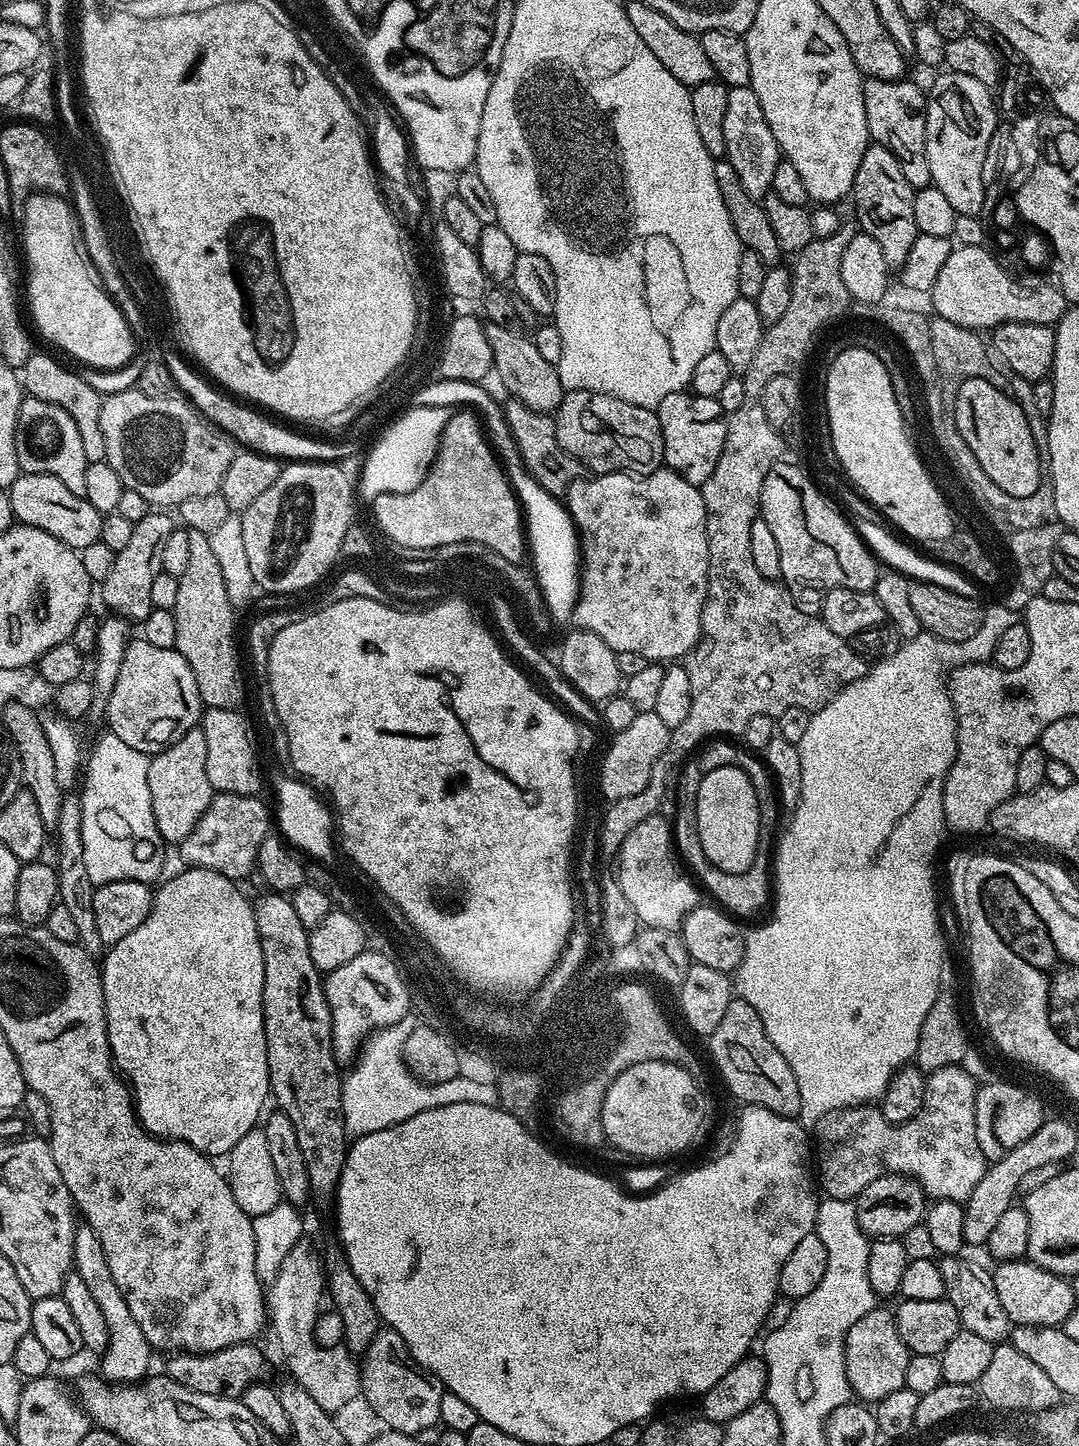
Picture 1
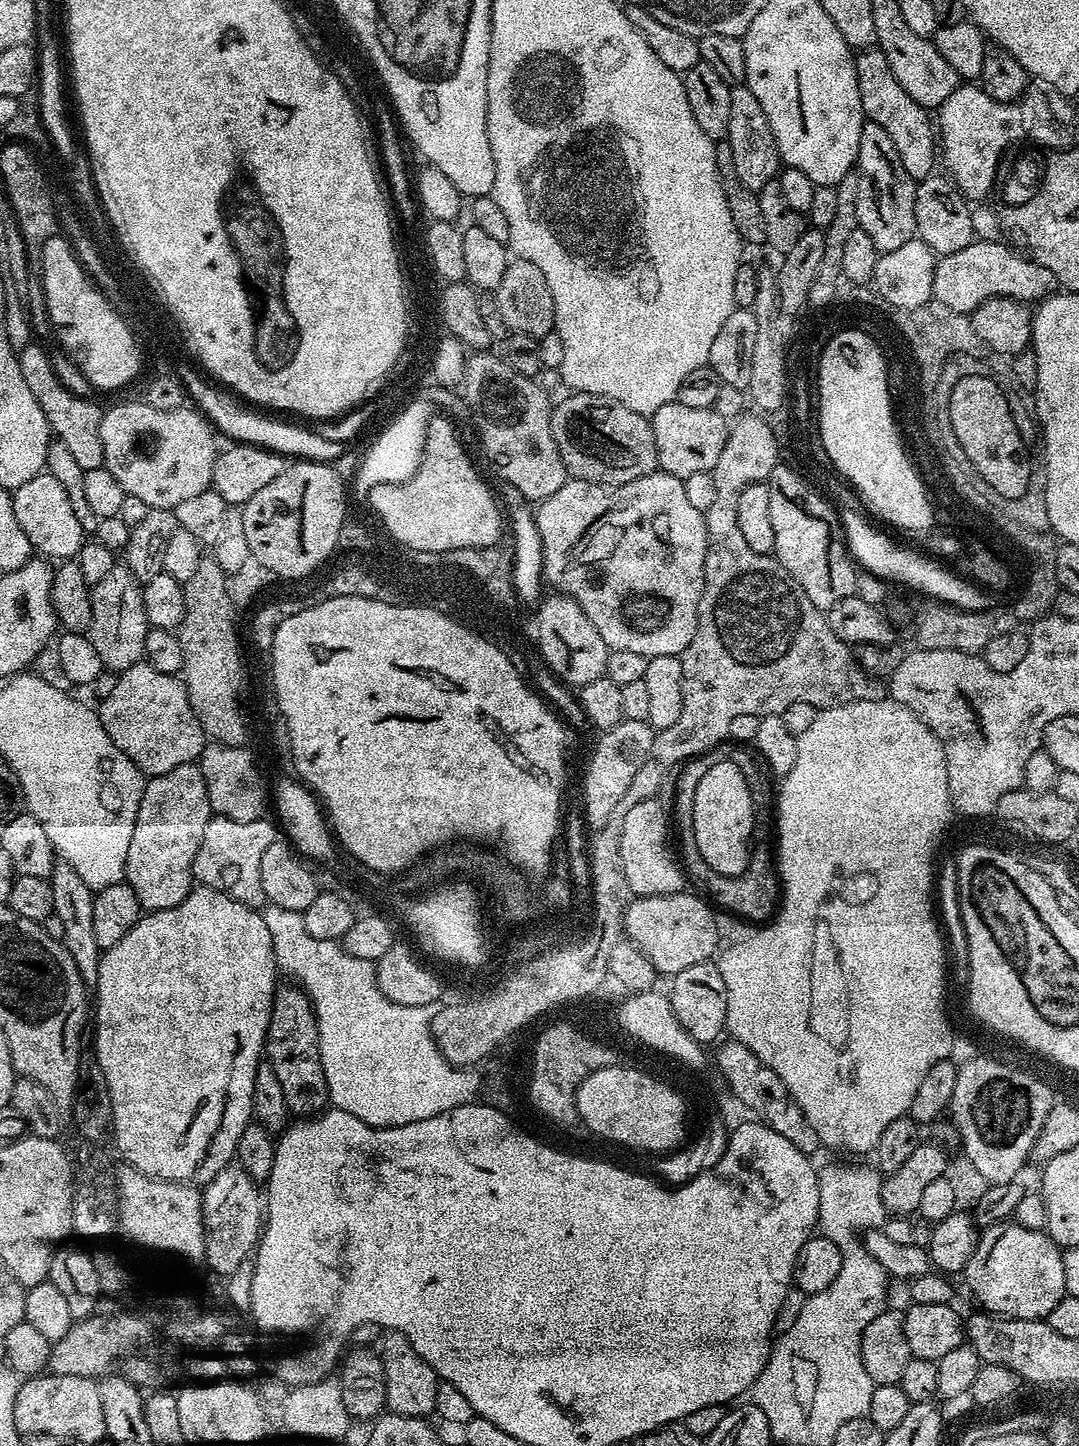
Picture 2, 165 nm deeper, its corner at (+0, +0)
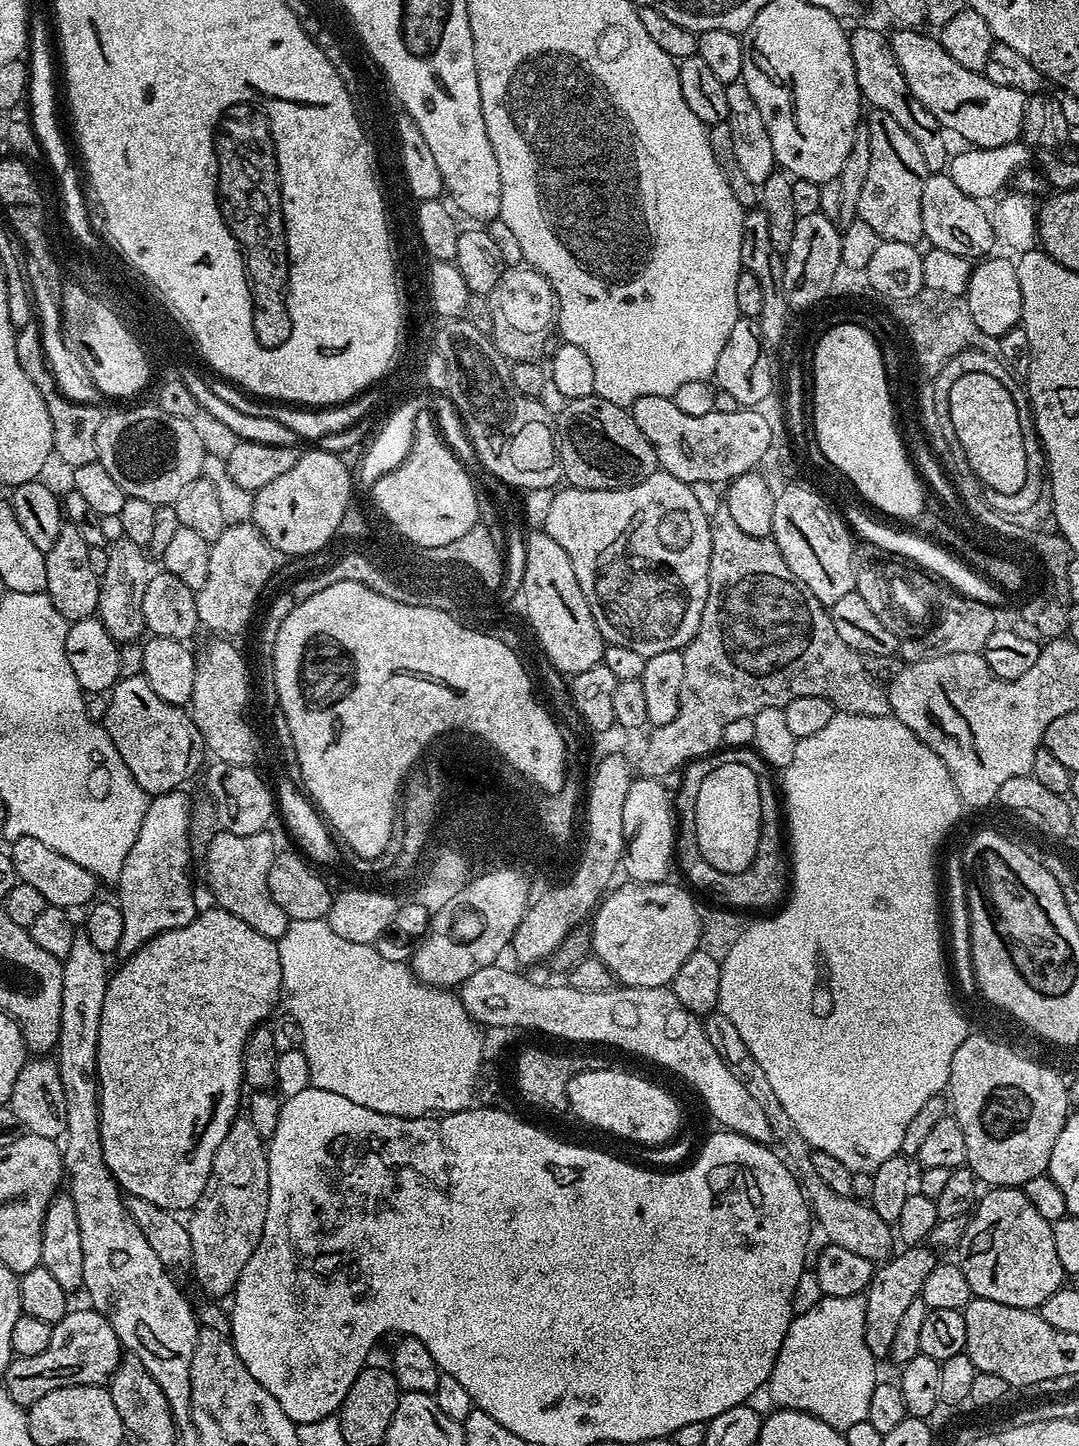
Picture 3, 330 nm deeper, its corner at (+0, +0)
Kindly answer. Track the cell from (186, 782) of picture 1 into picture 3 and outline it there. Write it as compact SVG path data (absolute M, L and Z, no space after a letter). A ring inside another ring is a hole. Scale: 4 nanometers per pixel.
M184 790L164 792L161 796L151 797L148 801L146 818L142 818L142 830L138 830L138 838L134 846L130 846L130 854L126 854L126 862L122 862L122 874L115 885L115 899L122 910L122 938L119 951L124 954L137 952L147 940L154 939L167 928L181 928L196 917L198 905L192 893L192 884L188 881L188 871L192 868L192 810L193 801L188 801Z

